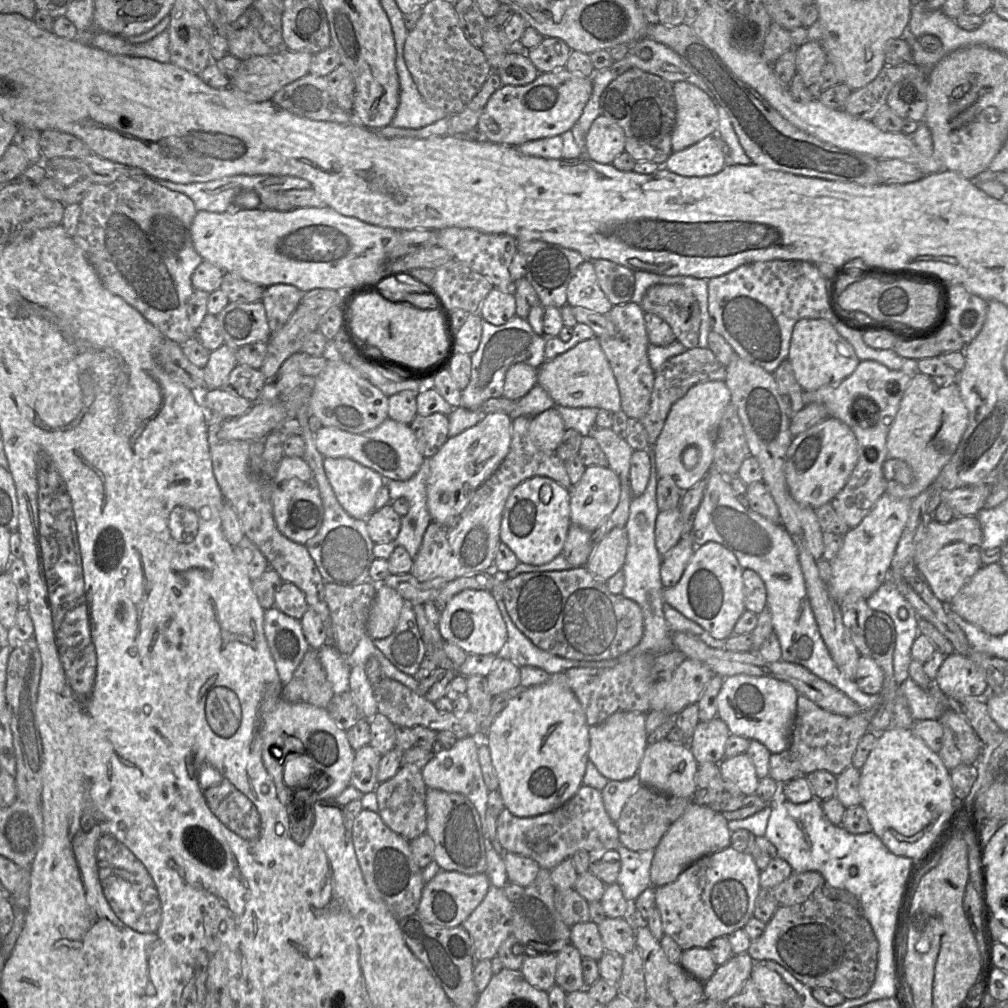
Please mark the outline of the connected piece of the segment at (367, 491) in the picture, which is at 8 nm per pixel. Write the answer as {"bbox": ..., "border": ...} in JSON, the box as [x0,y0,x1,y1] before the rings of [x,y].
{"bbox":[323,457,384,520],"border":[[[324,457],[323,469],[333,493],[347,514],[366,520],[375,510],[376,494],[384,478],[349,458]]]}

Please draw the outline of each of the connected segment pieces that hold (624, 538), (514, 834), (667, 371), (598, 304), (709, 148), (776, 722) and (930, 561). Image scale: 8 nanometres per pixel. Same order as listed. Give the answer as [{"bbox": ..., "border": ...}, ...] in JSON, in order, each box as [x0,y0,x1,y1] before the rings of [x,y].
[{"bbox":[586,528,629,581],"border":[[[624,528],[612,529],[598,544],[589,557],[586,568],[598,579],[607,581],[622,570],[629,539]]]},{"bbox":[496,785,620,869],"border":[[[581,785],[577,792],[557,809],[530,817],[513,815],[506,807],[496,819],[497,837],[506,852],[535,860],[541,868],[553,869],[578,850],[617,849],[620,845],[617,825],[608,816],[600,790]]]},{"bbox":[637,347,726,447],"border":[[[696,347],[687,349],[679,355],[669,358],[658,371],[655,371],[654,375],[654,386],[649,408],[642,418],[637,419],[647,432],[649,447],[653,447],[656,443],[673,404],[682,398],[692,386],[698,383],[724,381],[726,378],[726,367],[718,361],[708,347]]]},{"bbox":[567,261,613,314],"border":[[[584,261],[575,271],[567,287],[567,305],[608,314],[613,304],[598,284],[594,262]]]},{"bbox":[659,135,726,177],"border":[[[713,135],[678,152],[672,152],[659,169],[667,169],[686,177],[702,177],[719,173],[726,166],[726,157]]]},{"bbox":[717,675,798,754],"border":[[[735,675],[724,680],[717,697],[718,717],[728,726],[731,735],[757,740],[764,744],[772,754],[789,749],[797,713],[798,691],[789,683],[770,677]]]},{"bbox":[913,516,983,604],"border":[[[977,516],[955,517],[949,523],[930,521],[921,531],[913,563],[929,584],[934,595],[949,604],[959,590],[983,566],[980,558],[983,533]]]}]

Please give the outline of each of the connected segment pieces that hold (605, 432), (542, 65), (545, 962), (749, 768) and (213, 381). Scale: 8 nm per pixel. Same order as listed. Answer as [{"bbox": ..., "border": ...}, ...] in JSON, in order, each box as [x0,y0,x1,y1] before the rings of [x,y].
[{"bbox":[590,427,634,485],"border":[[[593,427],[590,436],[595,439],[606,455],[608,467],[619,477],[621,485],[629,485],[630,462],[634,450],[625,439],[618,437],[611,428]]]},{"bbox":[527,37,571,74],"border":[[[545,37],[541,44],[529,49],[527,55],[540,74],[565,68],[571,52],[563,40]]]},{"bbox":[520,953,557,991],"border":[[[557,953],[527,955],[520,970],[530,985],[549,991],[556,985]]]},{"bbox":[719,753,760,794],"border":[[[746,753],[724,758],[719,767],[723,778],[735,784],[742,794],[756,794],[760,779],[752,760]]]},{"bbox":[203,344,237,391],"border":[[[223,344],[209,354],[204,369],[205,388],[203,391],[220,388],[237,365],[236,350]]]}]

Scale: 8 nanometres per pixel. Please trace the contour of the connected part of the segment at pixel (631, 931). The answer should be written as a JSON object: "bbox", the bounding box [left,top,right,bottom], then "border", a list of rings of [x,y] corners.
{"bbox":[598,917,636,956],"border":[[[606,917],[598,924],[606,951],[616,952],[622,956],[636,947],[636,931],[632,921],[624,917]]]}

